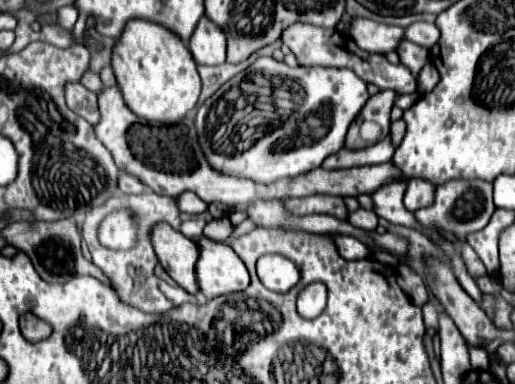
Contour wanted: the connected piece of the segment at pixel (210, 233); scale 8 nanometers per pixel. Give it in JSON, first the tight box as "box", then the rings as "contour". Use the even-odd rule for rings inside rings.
{"box":[203,217,233,241],"contour":[[[219,217],[219,219],[211,219],[205,229],[203,229],[203,235],[207,239],[213,239],[213,241],[225,241],[233,231],[233,225],[229,221],[229,217]]]}

